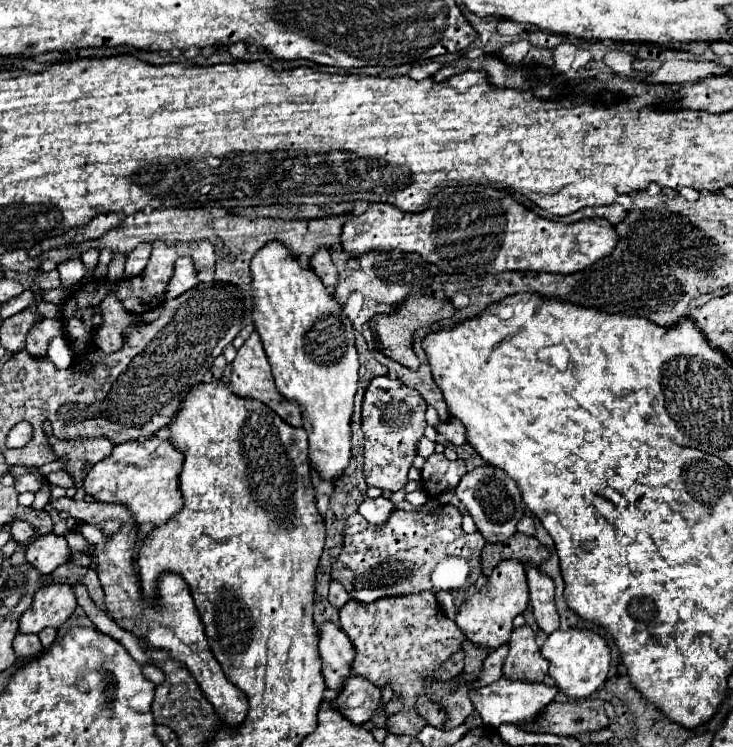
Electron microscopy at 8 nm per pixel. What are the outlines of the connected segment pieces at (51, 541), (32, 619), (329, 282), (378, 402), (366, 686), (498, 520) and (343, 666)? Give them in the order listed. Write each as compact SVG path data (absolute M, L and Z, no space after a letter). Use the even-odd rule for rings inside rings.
M47 533L43 537L37 537L29 541L25 559L29 565L33 565L41 575L49 575L63 563L63 559L69 559L69 547L65 537L59 537L55 533Z
M47 585L47 587L41 587L41 589L35 591L31 607L19 617L19 633L39 633L45 627L57 629L73 615L75 607L77 607L77 599L75 599L75 593L73 593L71 585Z
M319 247L315 251L315 255L311 257L311 267L321 277L325 287L333 287L337 283L337 269L331 261L331 253L327 247Z
M377 377L369 383L363 399L363 417L361 429L365 435L365 465L363 475L367 485L379 487L381 491L399 491L407 483L407 471L417 455L417 443L423 437L427 403L417 395L417 391L409 391L399 379Z
M353 675L335 697L335 703L349 721L363 725L381 707L381 689L365 677Z
M493 465L475 467L473 471L465 473L461 477L461 483L455 489L455 495L459 497L461 505L471 513L471 517L477 525L477 531L489 543L505 541L507 537L511 537L515 533L515 525L523 517L523 501L521 501L521 491L519 491L517 483L513 479L509 479L509 475L505 475L505 471L501 471L499 467L493 467Z
M325 623L319 633L319 655L327 687L339 691L345 679L351 677L351 663L355 659L353 643L337 625Z

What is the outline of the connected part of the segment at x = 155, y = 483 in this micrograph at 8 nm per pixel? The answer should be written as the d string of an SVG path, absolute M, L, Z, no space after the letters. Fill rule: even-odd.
M149 437L145 441L129 441L117 445L109 459L93 465L83 487L95 501L125 505L141 527L153 529L165 525L183 507L183 495L179 491L181 465L183 453L177 451L169 439Z

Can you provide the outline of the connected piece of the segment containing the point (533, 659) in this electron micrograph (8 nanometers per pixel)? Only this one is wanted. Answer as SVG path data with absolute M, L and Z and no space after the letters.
M529 625L517 627L509 639L509 655L503 665L503 677L527 683L541 683L549 661L541 655L535 631Z

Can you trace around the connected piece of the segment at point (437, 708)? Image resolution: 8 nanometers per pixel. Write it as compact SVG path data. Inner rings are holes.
M417 699L415 711L427 721L427 725L433 725L437 729L445 729L445 711L439 703L433 703L431 699Z

